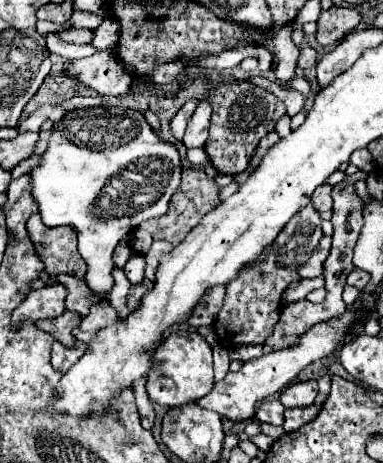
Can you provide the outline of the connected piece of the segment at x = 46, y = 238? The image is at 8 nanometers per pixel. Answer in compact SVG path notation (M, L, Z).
M33 214L27 220L27 232L49 274L69 274L77 278L87 274L87 264L83 264L83 258L77 252L77 236L71 228L47 228L41 216Z

